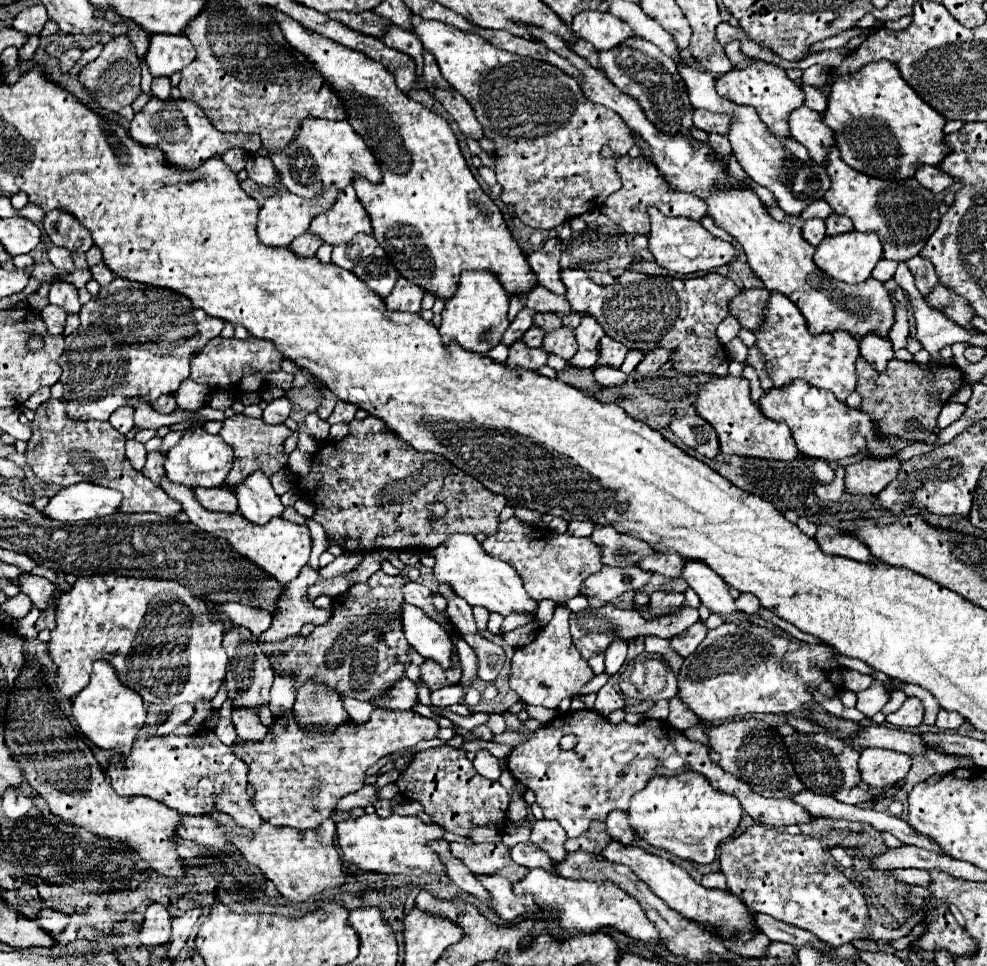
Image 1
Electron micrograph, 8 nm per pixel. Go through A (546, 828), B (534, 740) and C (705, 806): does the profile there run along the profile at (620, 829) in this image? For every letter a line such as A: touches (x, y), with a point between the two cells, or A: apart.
A: apart
B: touches (612, 810)
C: touches (629, 823)

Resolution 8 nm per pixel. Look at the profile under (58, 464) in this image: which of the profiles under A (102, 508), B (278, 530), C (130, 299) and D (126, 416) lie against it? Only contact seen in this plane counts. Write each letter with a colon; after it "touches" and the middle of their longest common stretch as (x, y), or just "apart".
A: touches (99, 485)
B: touches (170, 496)
C: touches (79, 419)
D: touches (115, 428)

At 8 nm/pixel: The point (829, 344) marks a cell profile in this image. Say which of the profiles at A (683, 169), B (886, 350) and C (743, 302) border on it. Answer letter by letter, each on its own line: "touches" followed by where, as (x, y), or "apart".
A: touches (805, 319)
B: touches (858, 349)
C: touches (763, 313)

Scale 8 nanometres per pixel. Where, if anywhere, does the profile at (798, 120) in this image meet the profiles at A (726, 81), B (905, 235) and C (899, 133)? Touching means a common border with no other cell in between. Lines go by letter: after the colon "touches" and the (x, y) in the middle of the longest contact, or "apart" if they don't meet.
A: touches (788, 118)
B: touches (827, 153)
C: touches (829, 128)

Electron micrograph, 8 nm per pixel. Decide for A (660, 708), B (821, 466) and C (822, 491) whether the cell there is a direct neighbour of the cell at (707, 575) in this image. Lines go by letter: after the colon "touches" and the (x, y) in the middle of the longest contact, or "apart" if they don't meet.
A: apart
B: apart
C: apart

